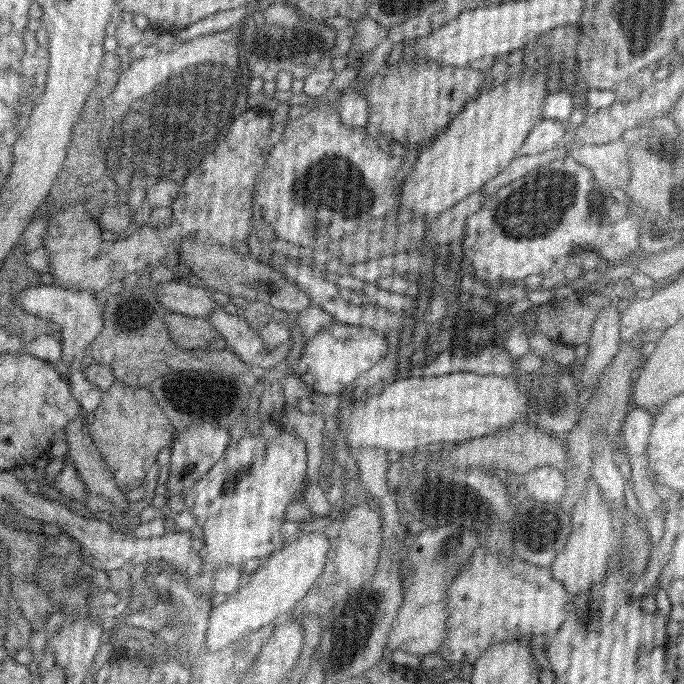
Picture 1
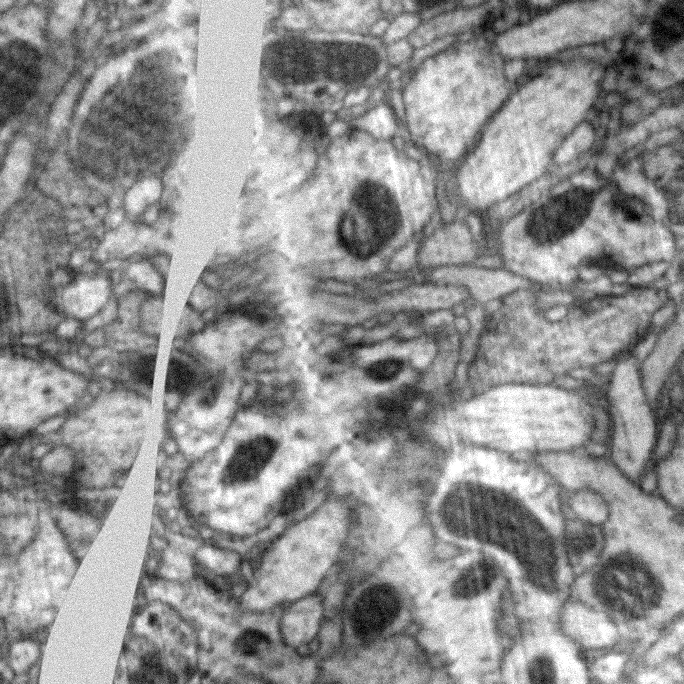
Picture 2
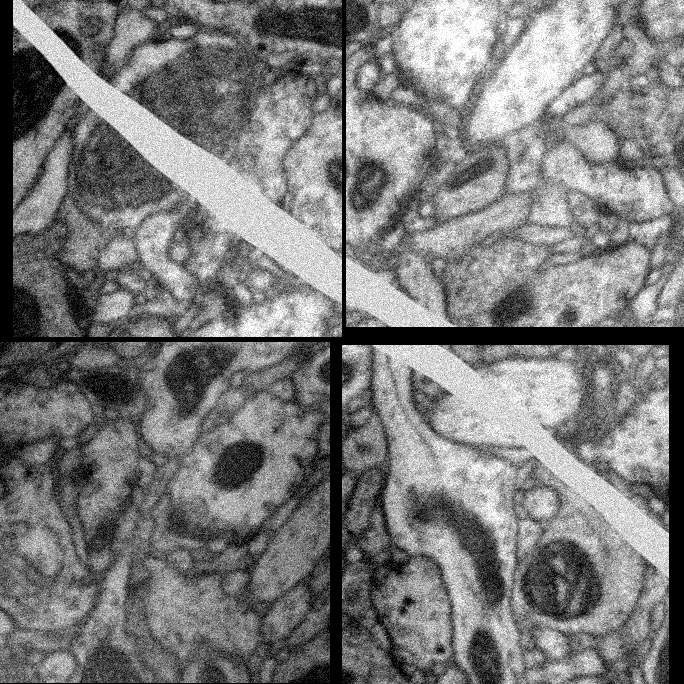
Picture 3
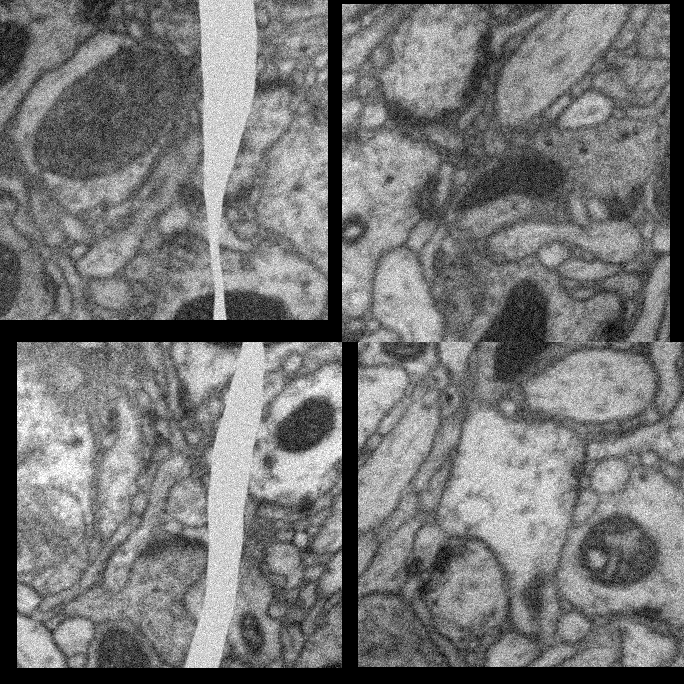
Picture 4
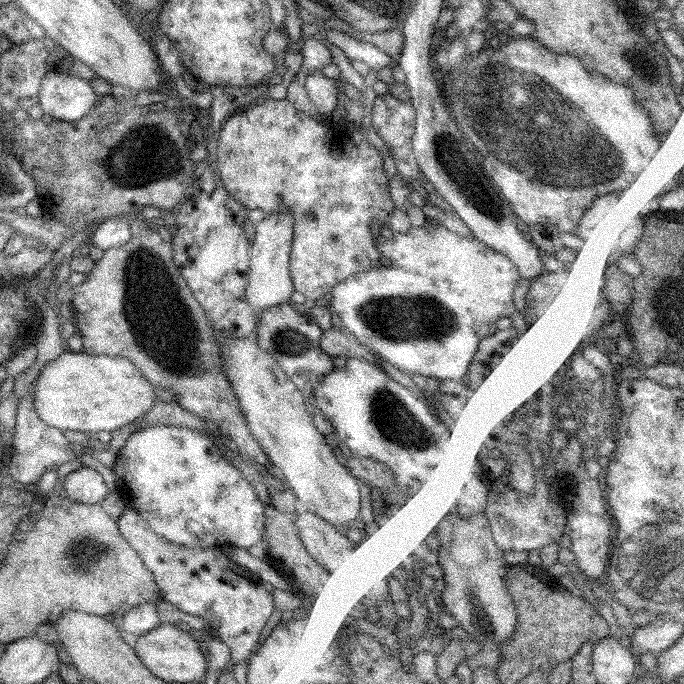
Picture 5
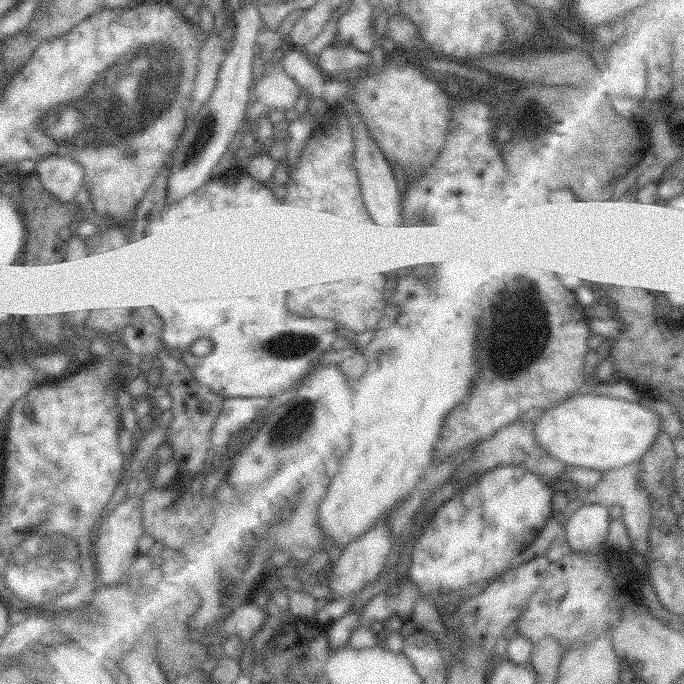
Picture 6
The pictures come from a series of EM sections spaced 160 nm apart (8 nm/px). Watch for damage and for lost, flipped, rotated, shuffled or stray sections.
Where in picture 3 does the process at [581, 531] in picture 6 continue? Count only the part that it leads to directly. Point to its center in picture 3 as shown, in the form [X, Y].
[541, 504]

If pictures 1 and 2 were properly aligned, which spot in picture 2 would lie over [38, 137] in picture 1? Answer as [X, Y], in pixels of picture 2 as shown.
[29, 127]

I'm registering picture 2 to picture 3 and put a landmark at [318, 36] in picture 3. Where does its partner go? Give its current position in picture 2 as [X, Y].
[325, 74]

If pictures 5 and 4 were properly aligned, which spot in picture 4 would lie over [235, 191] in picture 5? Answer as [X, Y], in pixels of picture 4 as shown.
[434, 210]

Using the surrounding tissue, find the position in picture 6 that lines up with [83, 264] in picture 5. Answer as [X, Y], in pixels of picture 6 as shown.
[587, 312]

